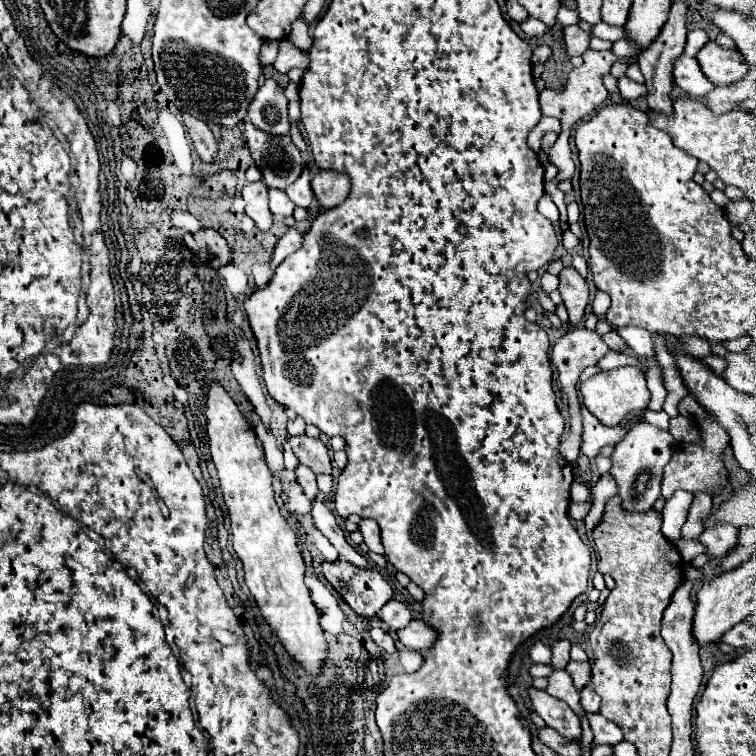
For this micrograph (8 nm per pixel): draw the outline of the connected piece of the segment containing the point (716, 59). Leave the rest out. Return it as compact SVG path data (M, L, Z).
M716 42L704 44L704 48L696 54L696 60L704 76L708 76L714 86L738 82L748 72L748 62L738 50L724 50Z

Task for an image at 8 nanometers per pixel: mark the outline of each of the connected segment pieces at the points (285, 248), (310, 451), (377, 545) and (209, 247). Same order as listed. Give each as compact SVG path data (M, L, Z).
M291 227L285 234L278 240L276 248L274 248L274 266L278 266L288 254L296 252L302 246L304 240L304 232L300 232L294 227Z
M304 434L304 436L288 438L288 442L290 442L296 458L300 460L300 464L308 466L314 474L330 474L332 472L330 452L320 438L314 440Z
M362 520L358 530L362 532L364 536L364 544L376 552L376 554L384 554L384 548L382 548L382 540L380 540L380 528L374 520Z
M198 230L192 234L196 252L194 252L194 262L204 264L210 268L220 268L230 262L232 250L226 244L226 240L216 232L216 230Z

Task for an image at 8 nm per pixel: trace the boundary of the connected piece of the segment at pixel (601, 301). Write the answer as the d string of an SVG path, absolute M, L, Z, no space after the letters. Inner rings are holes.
M596 292L594 296L594 302L592 302L592 312L596 316L604 316L610 308L610 296L606 292Z

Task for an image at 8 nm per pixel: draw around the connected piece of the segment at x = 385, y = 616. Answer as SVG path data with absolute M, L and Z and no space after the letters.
M390 600L388 604L384 604L384 608L378 614L380 614L380 620L386 622L392 630L406 628L410 624L410 620L412 620L408 606L398 602L398 600Z

